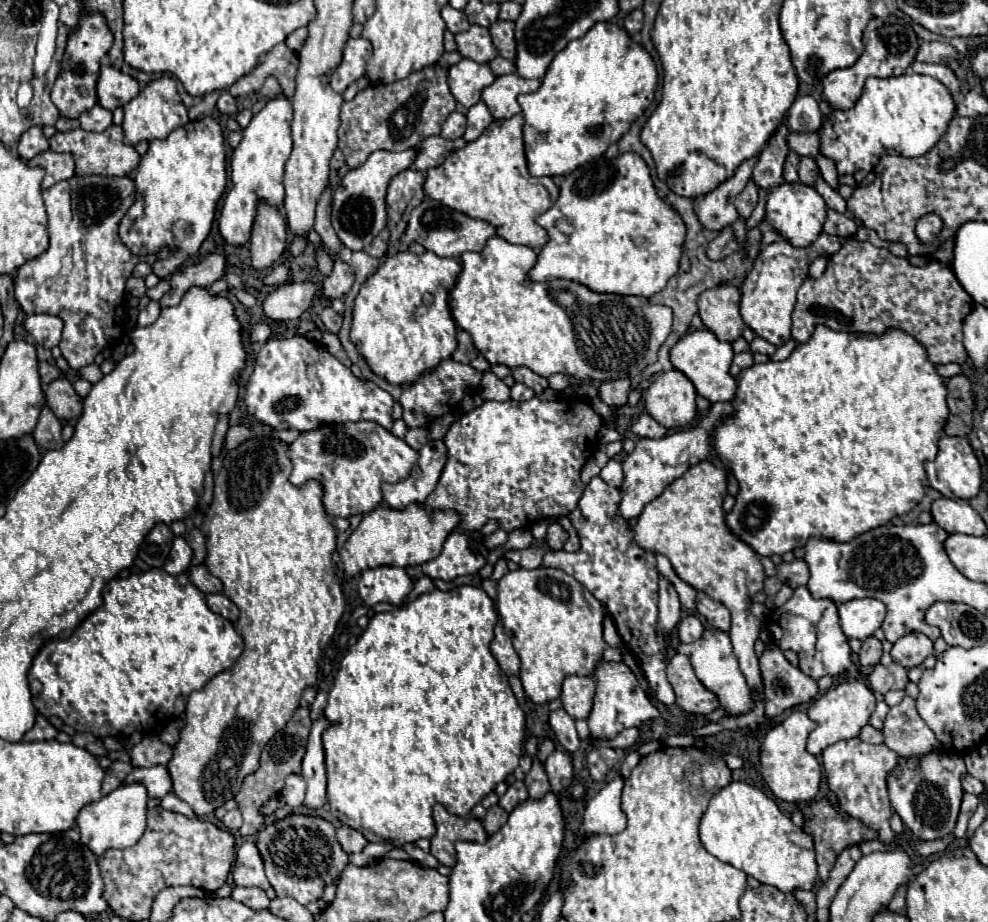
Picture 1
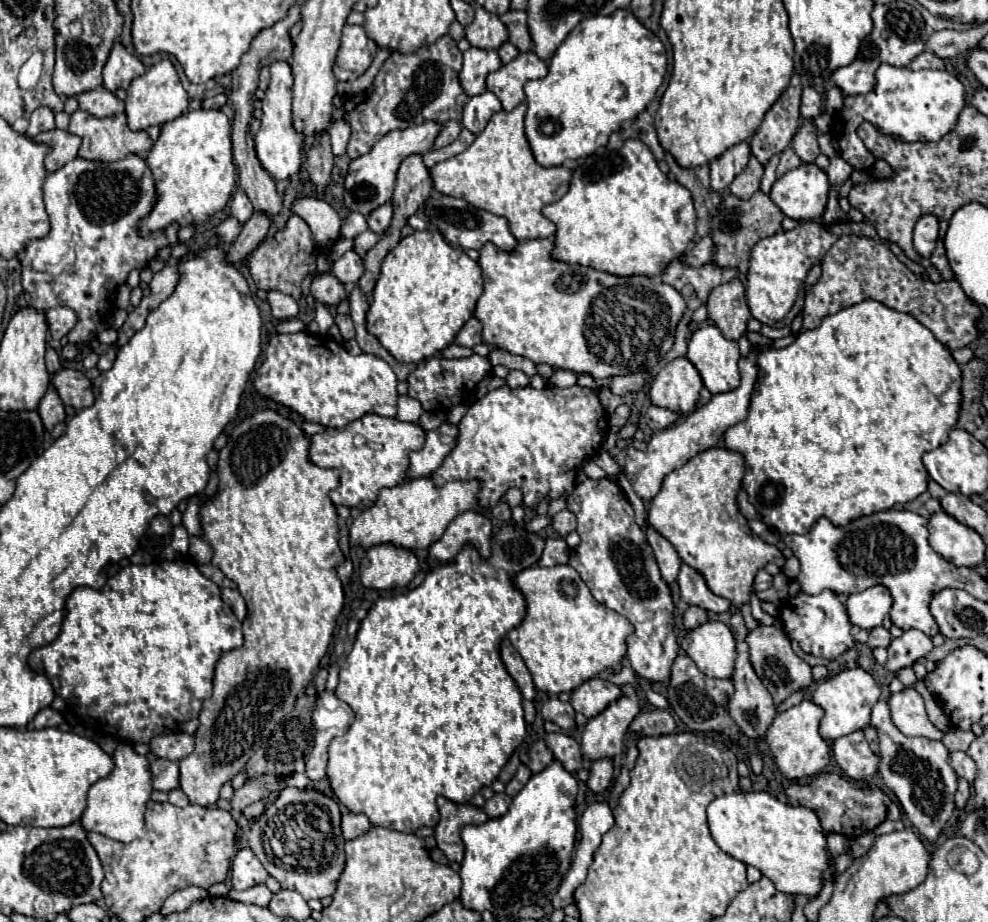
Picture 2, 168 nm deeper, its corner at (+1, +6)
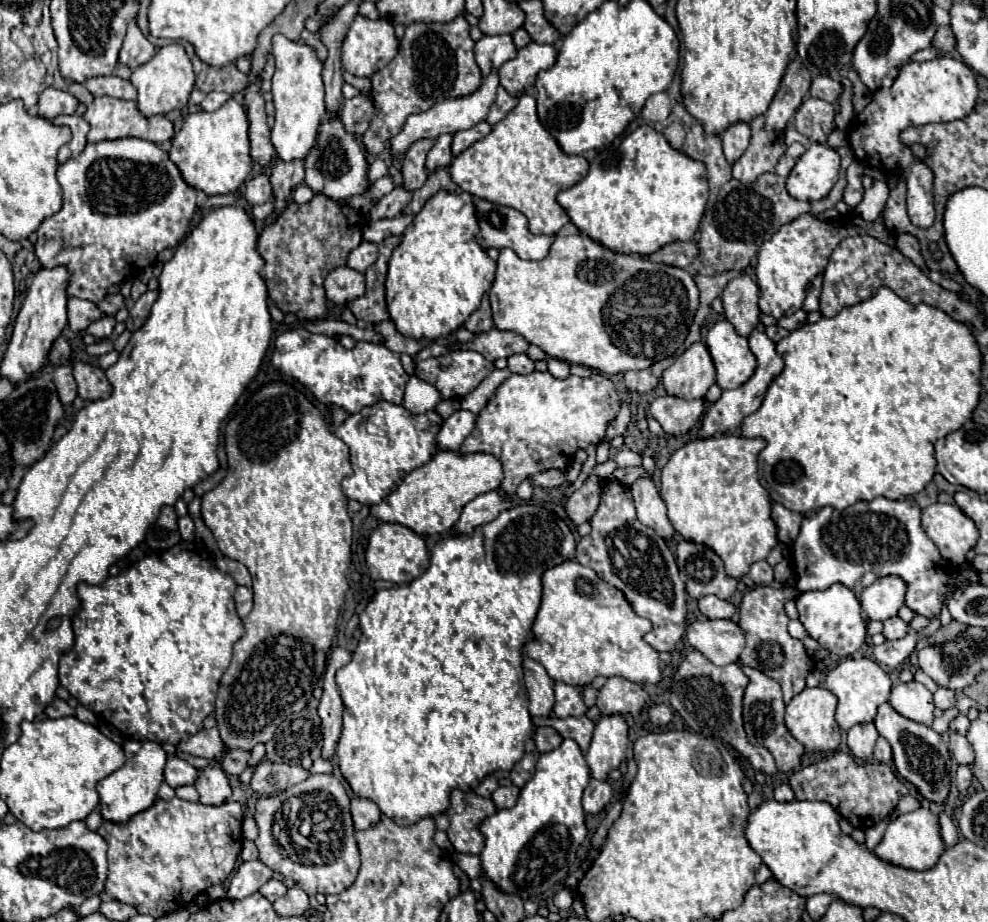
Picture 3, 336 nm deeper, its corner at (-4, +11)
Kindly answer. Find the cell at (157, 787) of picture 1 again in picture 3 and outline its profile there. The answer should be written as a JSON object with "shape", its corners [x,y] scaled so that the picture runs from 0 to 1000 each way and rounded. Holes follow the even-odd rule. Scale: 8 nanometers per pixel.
{"shape":[[[171,820],[169,822],[169,831],[167,831],[167,848],[173,855],[181,855],[187,850],[195,850],[199,846],[201,835],[195,833],[193,829],[189,829],[187,824],[179,822],[179,820]]]}

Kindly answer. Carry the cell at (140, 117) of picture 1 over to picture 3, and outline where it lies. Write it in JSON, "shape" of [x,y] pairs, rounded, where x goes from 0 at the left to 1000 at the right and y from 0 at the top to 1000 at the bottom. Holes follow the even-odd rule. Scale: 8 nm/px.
{"shape":[[[179,48],[165,50],[149,69],[137,74],[133,80],[133,91],[141,100],[139,117],[147,128],[169,124],[173,119],[183,119],[185,115],[189,115],[191,102],[195,98],[195,89],[197,89],[197,82],[195,82],[193,67],[187,59],[187,52]]]}

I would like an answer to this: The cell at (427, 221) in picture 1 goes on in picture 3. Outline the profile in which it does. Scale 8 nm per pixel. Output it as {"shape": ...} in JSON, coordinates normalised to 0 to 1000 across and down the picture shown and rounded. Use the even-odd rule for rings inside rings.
{"shape":[[[481,217],[481,230],[483,230],[483,241],[485,241],[485,254],[481,256],[481,260],[485,262],[485,267],[503,269],[503,271],[517,269],[529,282],[548,282],[554,278],[560,256],[537,254],[533,249],[533,236],[527,230],[523,230],[521,226],[497,221],[493,217]]]}

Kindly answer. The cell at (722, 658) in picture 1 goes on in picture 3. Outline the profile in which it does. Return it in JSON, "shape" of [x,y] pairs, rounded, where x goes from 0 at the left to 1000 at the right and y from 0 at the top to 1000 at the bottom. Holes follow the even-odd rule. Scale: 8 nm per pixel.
{"shape":[[[703,672],[695,681],[695,694],[724,722],[746,718],[754,701],[752,683],[740,672]]]}

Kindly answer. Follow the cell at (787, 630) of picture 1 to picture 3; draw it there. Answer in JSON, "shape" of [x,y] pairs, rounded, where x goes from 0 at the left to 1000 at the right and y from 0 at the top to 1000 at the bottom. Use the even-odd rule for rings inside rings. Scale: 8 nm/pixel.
{"shape":[[[843,633],[831,642],[813,642],[807,646],[807,662],[809,672],[815,679],[817,688],[827,694],[837,707],[847,709],[851,714],[861,711],[867,707],[876,696],[876,679],[878,675],[871,670],[871,655],[867,646],[853,633]]]}

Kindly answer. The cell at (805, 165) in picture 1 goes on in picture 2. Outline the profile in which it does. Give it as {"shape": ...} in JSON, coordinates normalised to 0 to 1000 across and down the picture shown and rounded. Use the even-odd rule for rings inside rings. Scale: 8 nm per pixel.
{"shape":[[[814,129],[812,131],[808,144],[802,151],[802,159],[804,159],[804,164],[808,166],[808,170],[814,177],[822,177],[828,170],[828,166],[830,166],[830,159],[828,159],[828,138],[824,136],[822,129]]]}

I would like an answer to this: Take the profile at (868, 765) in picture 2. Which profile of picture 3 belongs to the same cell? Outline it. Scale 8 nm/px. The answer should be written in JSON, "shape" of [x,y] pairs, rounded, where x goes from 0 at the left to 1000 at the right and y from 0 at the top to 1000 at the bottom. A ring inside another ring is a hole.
{"shape":[[[869,785],[857,794],[857,809],[869,824],[882,824],[890,794],[884,785]]]}

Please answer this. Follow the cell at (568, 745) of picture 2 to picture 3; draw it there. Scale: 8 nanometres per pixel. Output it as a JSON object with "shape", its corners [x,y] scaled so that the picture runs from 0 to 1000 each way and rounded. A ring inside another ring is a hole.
{"shape":[[[594,777],[588,779],[556,779],[556,787],[562,790],[570,800],[578,800],[586,807],[588,816],[594,816],[598,796],[600,796],[600,783]]]}

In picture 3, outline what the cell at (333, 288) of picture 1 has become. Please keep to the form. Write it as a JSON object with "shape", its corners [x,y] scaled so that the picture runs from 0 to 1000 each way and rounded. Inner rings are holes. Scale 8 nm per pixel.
{"shape":[[[365,262],[351,278],[351,289],[357,291],[357,293],[361,293],[361,295],[369,295],[380,282],[382,282],[382,267],[376,265],[376,262]]]}

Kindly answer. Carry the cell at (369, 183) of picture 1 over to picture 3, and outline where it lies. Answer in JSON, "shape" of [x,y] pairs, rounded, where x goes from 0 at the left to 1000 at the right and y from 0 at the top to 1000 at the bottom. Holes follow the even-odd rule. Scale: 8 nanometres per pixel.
{"shape":[[[497,78],[493,85],[489,85],[489,89],[487,89],[487,93],[485,93],[485,98],[483,98],[481,102],[471,104],[471,106],[454,106],[454,108],[450,108],[450,111],[446,111],[446,113],[440,113],[440,115],[434,117],[432,121],[416,124],[416,126],[410,130],[406,143],[394,152],[394,156],[396,156],[396,163],[394,163],[394,165],[396,165],[396,171],[398,171],[398,174],[400,174],[400,171],[408,174],[412,161],[414,161],[418,154],[422,154],[422,152],[428,152],[428,150],[440,152],[444,145],[450,145],[450,143],[461,145],[461,143],[465,143],[465,141],[473,141],[473,139],[481,137],[483,132],[491,130],[491,128],[493,128],[493,121],[495,121],[495,117],[497,117],[497,113],[499,113],[499,108],[501,108],[501,98],[503,98],[503,93],[505,93],[503,78]]]}

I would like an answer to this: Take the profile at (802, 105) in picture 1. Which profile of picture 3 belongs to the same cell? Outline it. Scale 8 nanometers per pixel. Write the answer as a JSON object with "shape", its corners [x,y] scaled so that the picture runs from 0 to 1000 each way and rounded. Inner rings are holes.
{"shape":[[[827,82],[821,89],[821,106],[829,106],[829,108],[845,113],[849,102],[851,102],[851,91],[841,87],[839,82]]]}

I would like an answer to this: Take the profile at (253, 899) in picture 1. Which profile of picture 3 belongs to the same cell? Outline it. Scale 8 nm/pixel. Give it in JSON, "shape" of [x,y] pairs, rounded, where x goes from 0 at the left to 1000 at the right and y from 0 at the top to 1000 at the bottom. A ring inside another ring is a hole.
{"shape":[[[276,952],[262,963],[262,970],[266,970],[272,978],[278,978],[280,974],[288,972],[288,967],[290,967],[290,961],[286,957],[282,957],[282,954],[276,954]]]}

